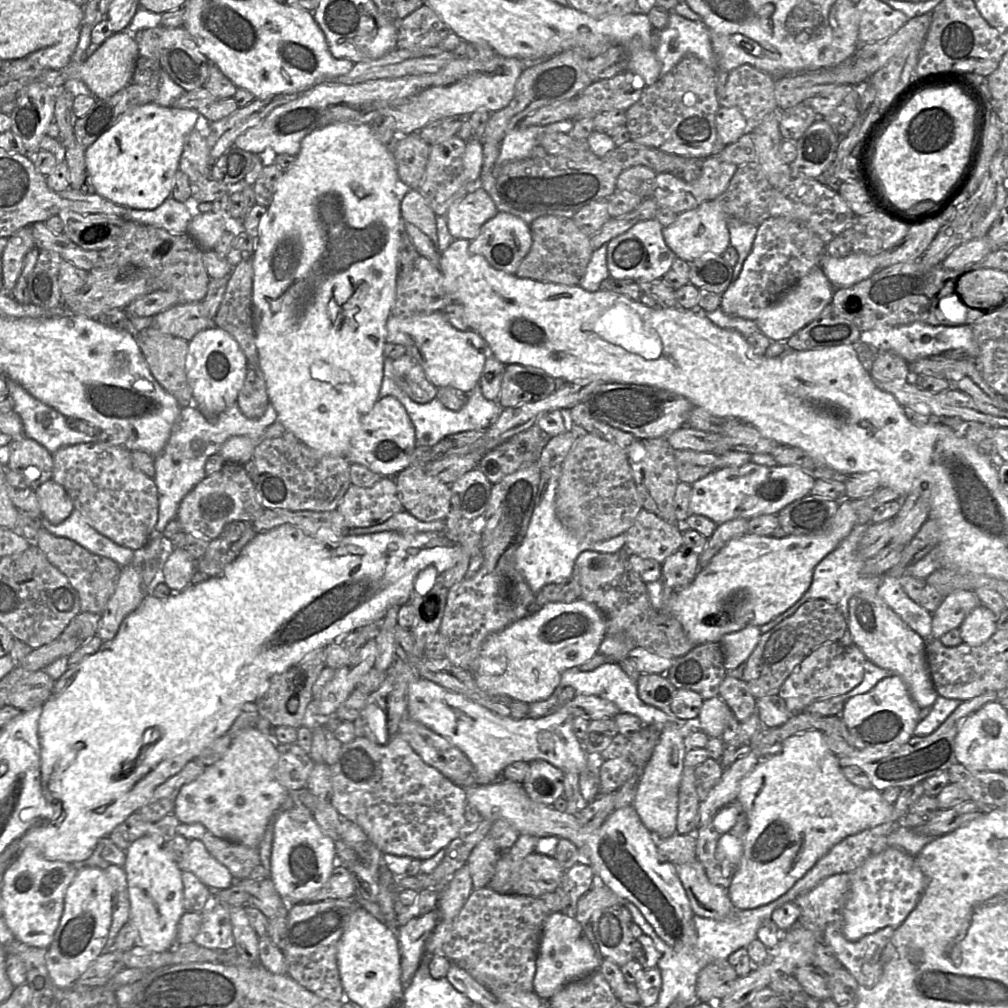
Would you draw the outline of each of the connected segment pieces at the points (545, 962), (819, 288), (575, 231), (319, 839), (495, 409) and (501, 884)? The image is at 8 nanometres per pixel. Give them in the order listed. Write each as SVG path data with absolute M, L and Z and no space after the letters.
M552 912L543 924L533 980L534 991L540 998L549 1000L567 983L598 970L601 962L601 953L596 953L575 917L566 912Z
M816 265L778 300L759 311L754 322L760 332L771 341L787 341L796 332L813 321L832 302L834 290L835 288L820 265Z
M540 216L531 223L530 230L531 248L515 274L520 278L530 278L540 282L579 285L594 252L590 236L583 233L572 217L568 216Z
M302 803L282 809L273 820L270 879L288 905L301 903L310 893L321 888L330 877L334 868L334 841L321 830L311 811Z
M385 357L383 363L383 379L379 397L394 396L406 409L414 427L418 446L433 446L446 436L470 430L486 430L500 415L503 408L496 401L486 399L478 382L467 393L467 402L458 411L446 408L436 397L427 403L412 400L393 380L393 359Z
M506 850L501 852L495 873L486 887L500 894L539 897L555 891L565 872L555 857L536 851L526 856L517 867L517 862L511 860Z

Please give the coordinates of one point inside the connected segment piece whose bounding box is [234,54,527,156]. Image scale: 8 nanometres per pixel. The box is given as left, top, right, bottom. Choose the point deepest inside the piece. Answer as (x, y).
(463, 86)

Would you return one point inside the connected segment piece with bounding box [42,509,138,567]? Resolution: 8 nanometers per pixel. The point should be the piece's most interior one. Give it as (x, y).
(76, 528)

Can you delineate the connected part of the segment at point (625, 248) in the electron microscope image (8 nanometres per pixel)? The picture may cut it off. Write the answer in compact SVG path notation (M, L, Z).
M656 219L639 222L607 243L607 266L610 276L615 279L634 281L662 279L675 257L663 238L663 226Z

